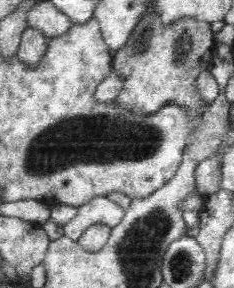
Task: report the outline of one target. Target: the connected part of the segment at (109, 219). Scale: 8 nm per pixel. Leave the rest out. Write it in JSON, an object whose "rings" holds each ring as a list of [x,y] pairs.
{"rings":[[[107,195],[95,196],[78,207],[76,216],[62,225],[62,230],[65,236],[77,240],[89,226],[103,223],[115,227],[123,216],[124,209],[107,199]]]}

